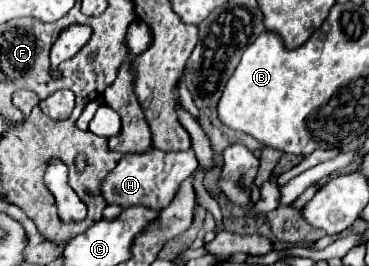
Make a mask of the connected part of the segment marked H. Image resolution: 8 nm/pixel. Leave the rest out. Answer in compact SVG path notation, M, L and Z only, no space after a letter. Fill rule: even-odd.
M149 150L143 154L125 154L119 164L105 176L101 184L101 192L107 204L121 206L123 210L131 206L145 206L155 208L161 212L165 206L171 204L179 184L189 178L199 168L193 150L185 152L163 152L163 150Z

